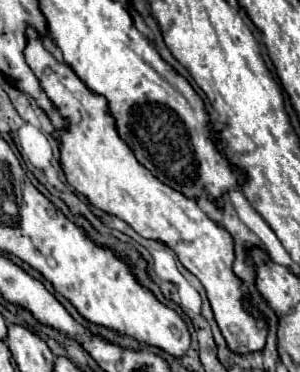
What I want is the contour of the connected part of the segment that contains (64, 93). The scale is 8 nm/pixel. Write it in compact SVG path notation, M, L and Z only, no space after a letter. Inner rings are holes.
M33 30L27 32L29 44L25 48L25 58L35 76L39 78L43 90L57 106L63 118L69 120L67 130L59 130L61 136L61 164L67 182L83 194L95 208L113 214L127 222L137 234L149 240L163 242L169 246L179 262L199 278L205 286L209 304L213 308L215 320L221 328L227 346L235 354L263 352L269 326L265 320L257 320L247 312L251 296L243 290L243 282L233 272L235 248L233 236L217 226L195 200L185 198L181 192L159 182L149 170L145 170L129 146L119 138L115 130L115 120L109 114L103 96L93 94L79 76L67 66L59 64L41 44Z

